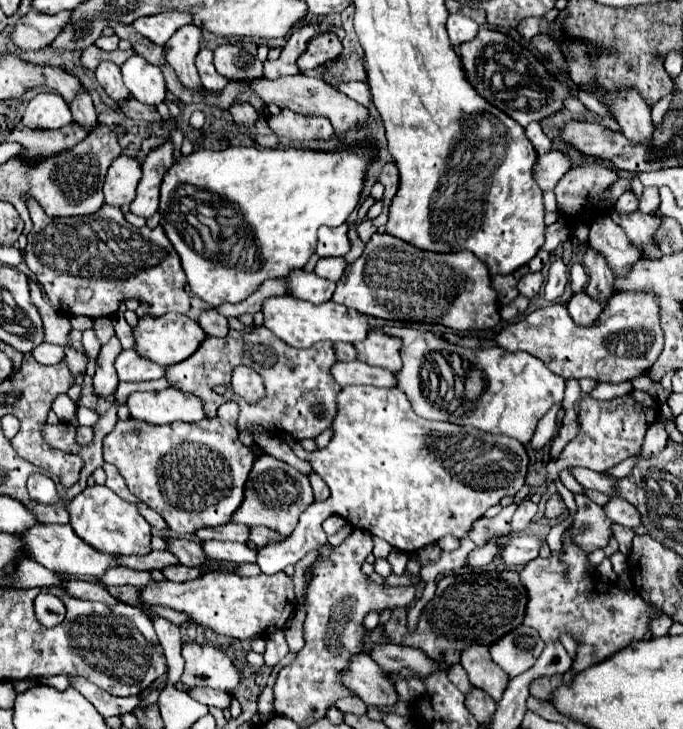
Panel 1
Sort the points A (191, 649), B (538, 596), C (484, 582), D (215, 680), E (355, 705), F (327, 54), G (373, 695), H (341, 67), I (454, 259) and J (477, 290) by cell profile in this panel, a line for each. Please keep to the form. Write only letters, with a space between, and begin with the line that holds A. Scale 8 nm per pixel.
A D
B
C
E
F
G
H
I J

